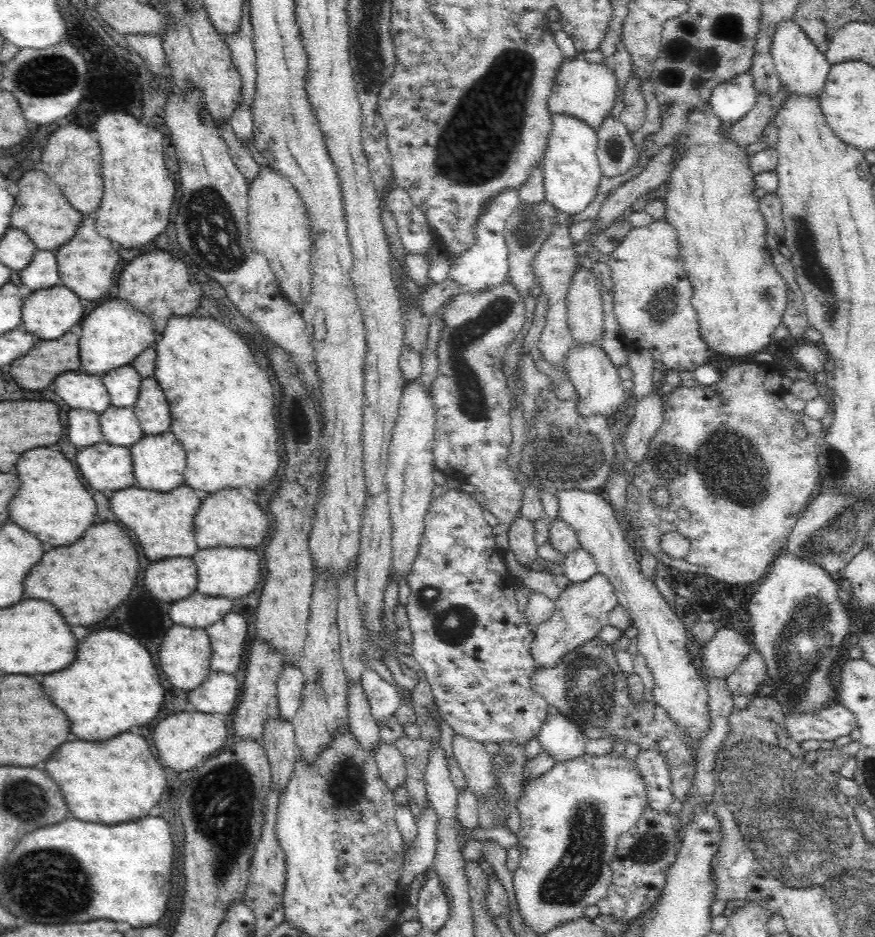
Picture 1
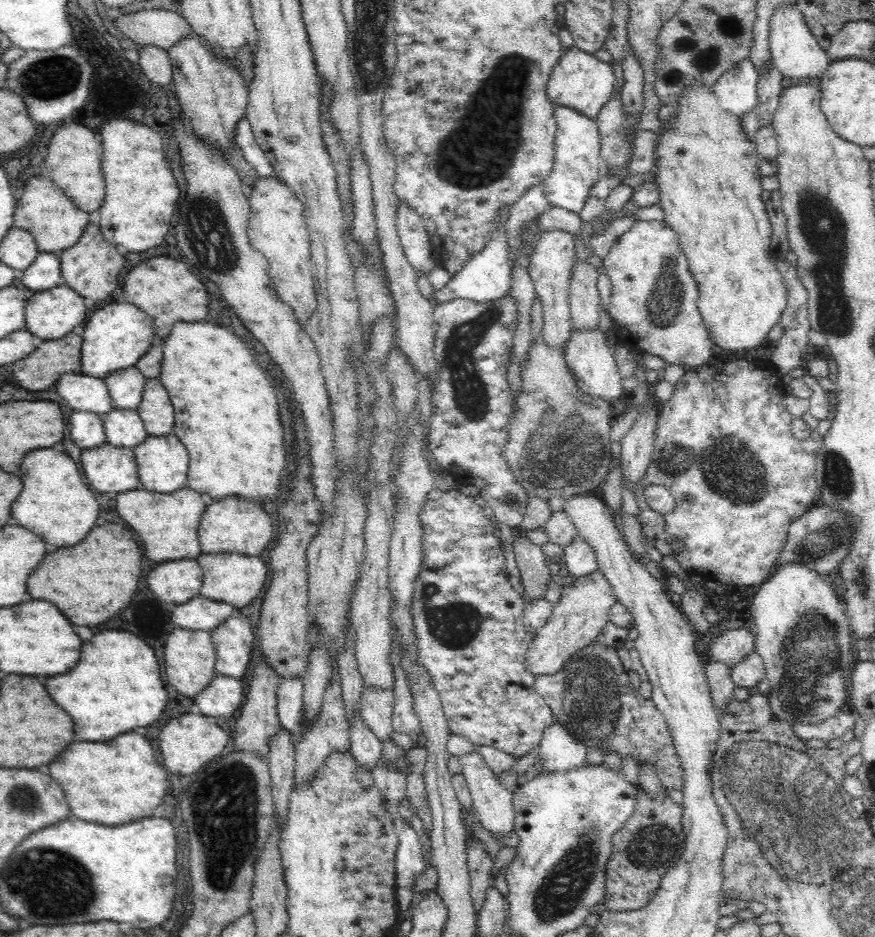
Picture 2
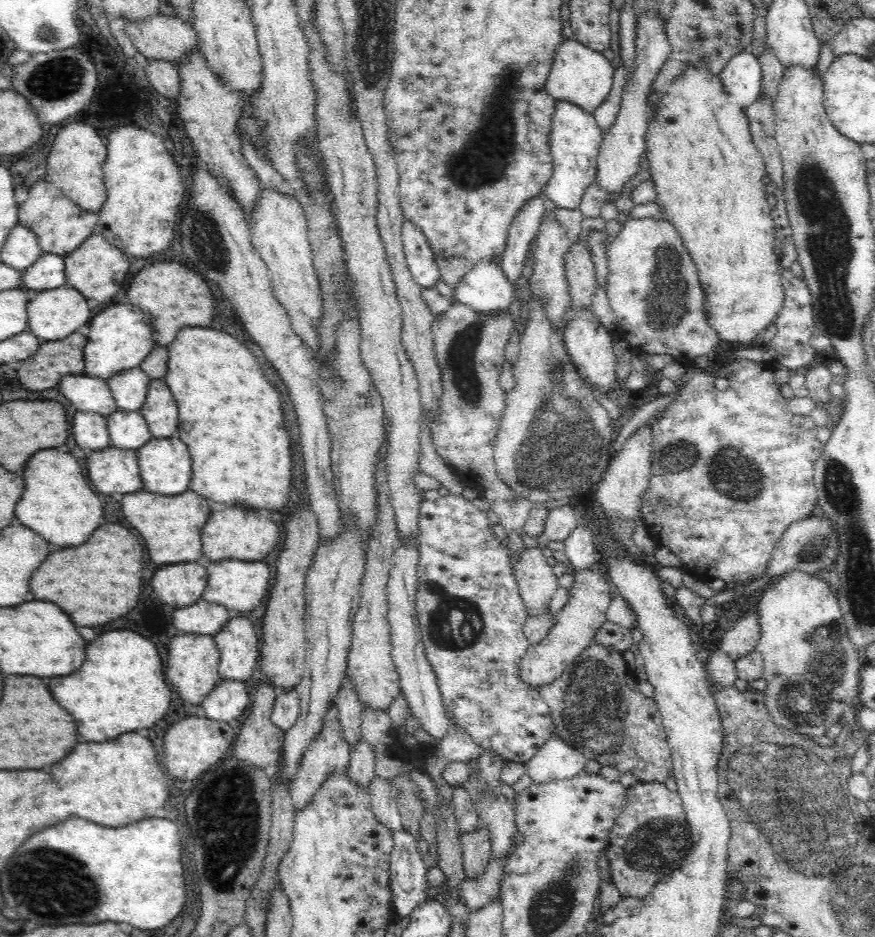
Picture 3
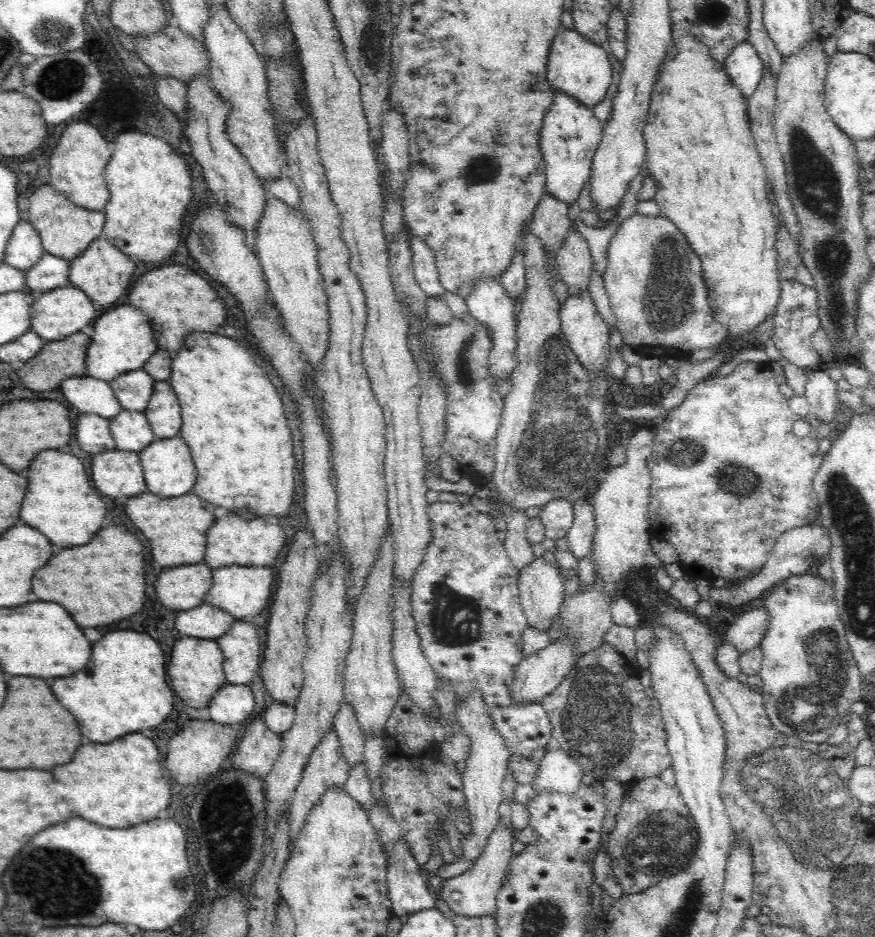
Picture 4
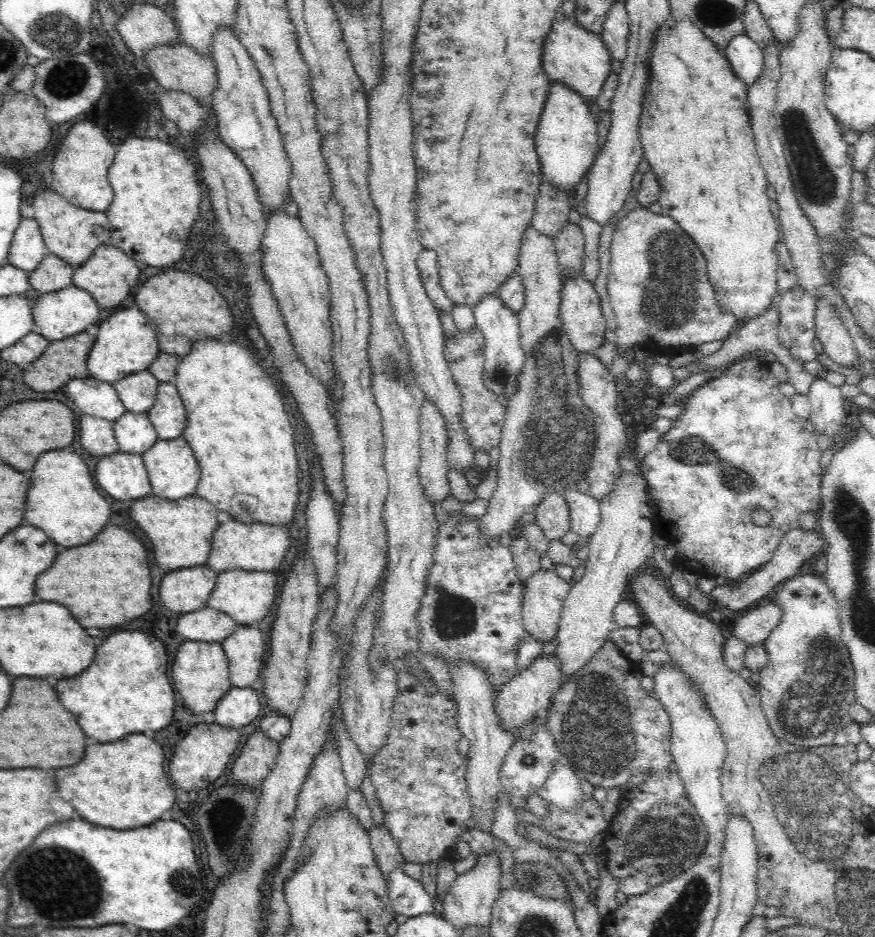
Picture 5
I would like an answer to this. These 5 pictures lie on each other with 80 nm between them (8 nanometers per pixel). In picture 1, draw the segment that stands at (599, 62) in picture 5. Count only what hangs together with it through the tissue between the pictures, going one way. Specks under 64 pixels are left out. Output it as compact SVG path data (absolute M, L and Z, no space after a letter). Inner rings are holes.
M578 55L575 59L564 60L559 66L552 94L549 96L548 113L550 116L560 113L576 117L597 132L602 123L610 118L610 111L614 108L616 98L617 84L612 69L608 69L602 63L588 63Z

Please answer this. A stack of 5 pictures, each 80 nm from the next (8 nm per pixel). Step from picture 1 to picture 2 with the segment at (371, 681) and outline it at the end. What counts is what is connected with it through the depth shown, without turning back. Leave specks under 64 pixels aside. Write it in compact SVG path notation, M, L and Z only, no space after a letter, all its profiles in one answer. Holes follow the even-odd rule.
M363 684L363 689L364 691L361 693L361 713L364 717L364 723L381 741L386 740L390 734L395 732L392 727L395 692L393 689L386 691L365 690L365 684Z

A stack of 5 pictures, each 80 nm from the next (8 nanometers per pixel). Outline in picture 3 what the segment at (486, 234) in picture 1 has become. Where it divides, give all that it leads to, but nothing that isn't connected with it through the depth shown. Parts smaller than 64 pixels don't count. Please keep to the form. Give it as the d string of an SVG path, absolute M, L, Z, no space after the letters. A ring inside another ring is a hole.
M491 257L488 260L480 262L476 267L470 268L470 271L464 274L452 286L453 292L447 298L455 302L467 304L476 313L504 312L504 308L507 308L508 304L515 298L514 284L506 278L501 266L502 262L500 257Z

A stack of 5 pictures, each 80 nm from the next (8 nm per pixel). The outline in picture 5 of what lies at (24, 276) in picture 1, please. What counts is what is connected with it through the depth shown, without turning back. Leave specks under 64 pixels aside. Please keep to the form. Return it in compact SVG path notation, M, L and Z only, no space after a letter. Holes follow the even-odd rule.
M48 253L39 266L28 274L29 287L42 294L56 292L72 285L73 268L59 256Z

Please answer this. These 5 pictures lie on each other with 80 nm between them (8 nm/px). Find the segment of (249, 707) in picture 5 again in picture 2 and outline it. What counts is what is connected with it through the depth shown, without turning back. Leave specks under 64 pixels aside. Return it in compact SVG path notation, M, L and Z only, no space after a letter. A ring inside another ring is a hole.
M215 675L211 684L194 699L199 714L206 717L228 718L239 710L244 700L244 688L238 679Z

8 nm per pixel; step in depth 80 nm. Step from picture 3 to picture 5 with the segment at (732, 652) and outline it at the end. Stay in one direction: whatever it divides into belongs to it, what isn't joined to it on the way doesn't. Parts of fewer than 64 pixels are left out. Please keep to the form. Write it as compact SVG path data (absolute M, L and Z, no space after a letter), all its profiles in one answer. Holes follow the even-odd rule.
M772 602L765 603L738 618L733 625L732 636L744 641L747 647L762 645L768 634L778 626L780 618L780 607Z

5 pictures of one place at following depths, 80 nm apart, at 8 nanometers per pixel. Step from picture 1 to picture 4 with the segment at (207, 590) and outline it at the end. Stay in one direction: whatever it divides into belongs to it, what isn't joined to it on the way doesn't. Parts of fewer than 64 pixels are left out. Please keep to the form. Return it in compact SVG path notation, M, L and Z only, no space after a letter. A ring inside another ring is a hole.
M230 564L228 567L212 569L212 584L204 600L212 606L229 612L234 619L246 618L264 610L264 606L270 600L270 586L272 586L270 568L241 567L238 564Z

